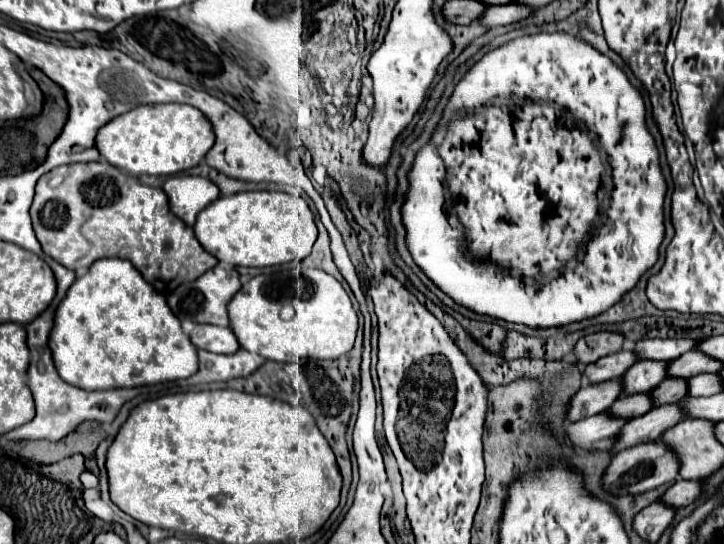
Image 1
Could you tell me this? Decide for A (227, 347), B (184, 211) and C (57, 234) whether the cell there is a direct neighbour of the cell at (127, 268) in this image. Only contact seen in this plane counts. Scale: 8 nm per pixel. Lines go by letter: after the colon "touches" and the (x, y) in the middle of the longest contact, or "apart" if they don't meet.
A: touches (191, 342)
B: apart
C: touches (134, 267)

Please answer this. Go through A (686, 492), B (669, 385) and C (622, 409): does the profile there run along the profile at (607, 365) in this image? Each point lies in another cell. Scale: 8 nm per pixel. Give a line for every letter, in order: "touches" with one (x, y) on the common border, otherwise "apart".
A: apart
B: apart
C: apart

